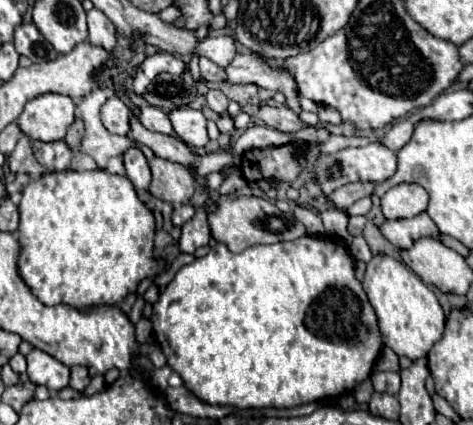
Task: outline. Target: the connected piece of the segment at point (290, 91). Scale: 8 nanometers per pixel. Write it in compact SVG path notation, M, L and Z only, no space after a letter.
M239 53L225 71L227 71L227 81L229 83L243 83L243 85L255 83L255 85L265 87L265 89L281 91L287 99L285 101L287 107L291 107L291 111L295 111L297 115L301 113L295 79L285 69L265 63L255 53L249 53L249 55Z

